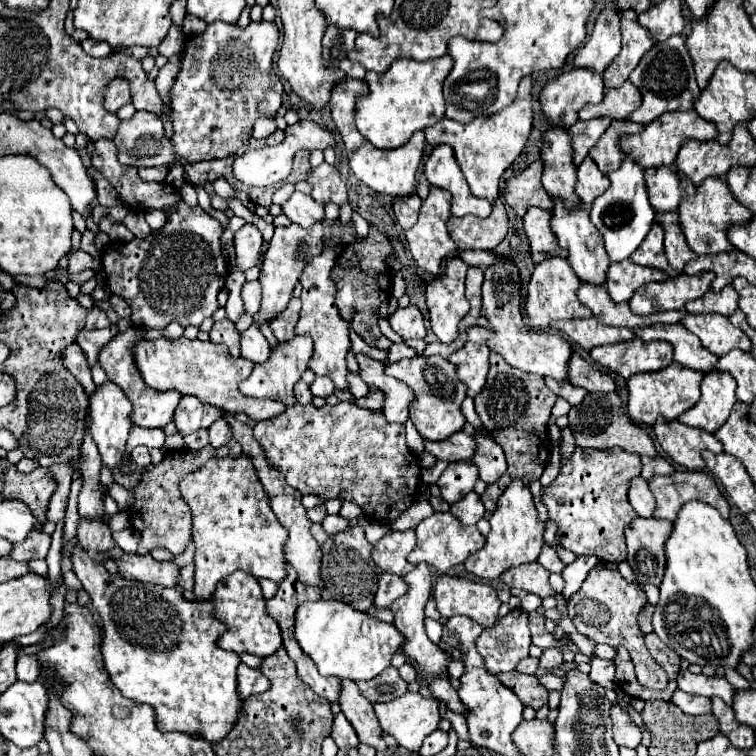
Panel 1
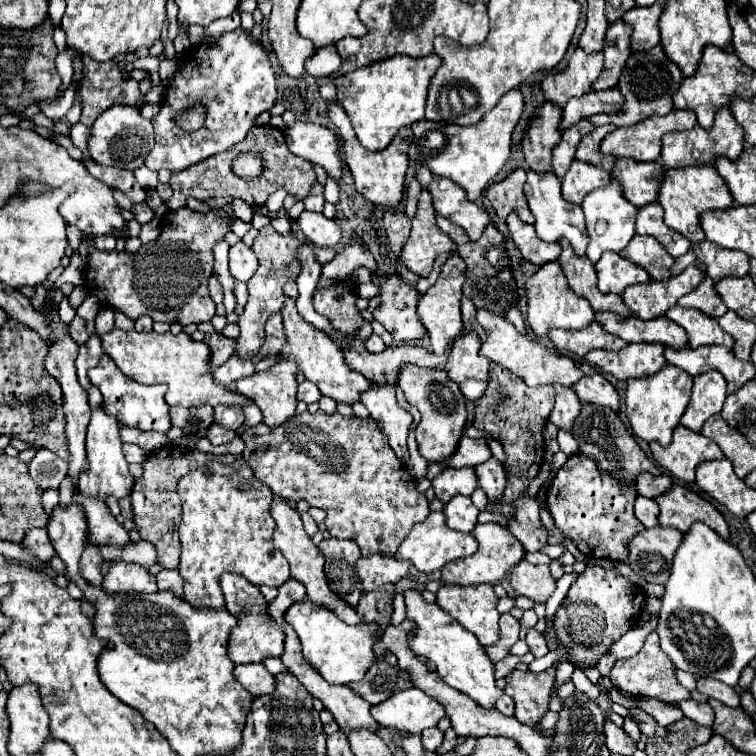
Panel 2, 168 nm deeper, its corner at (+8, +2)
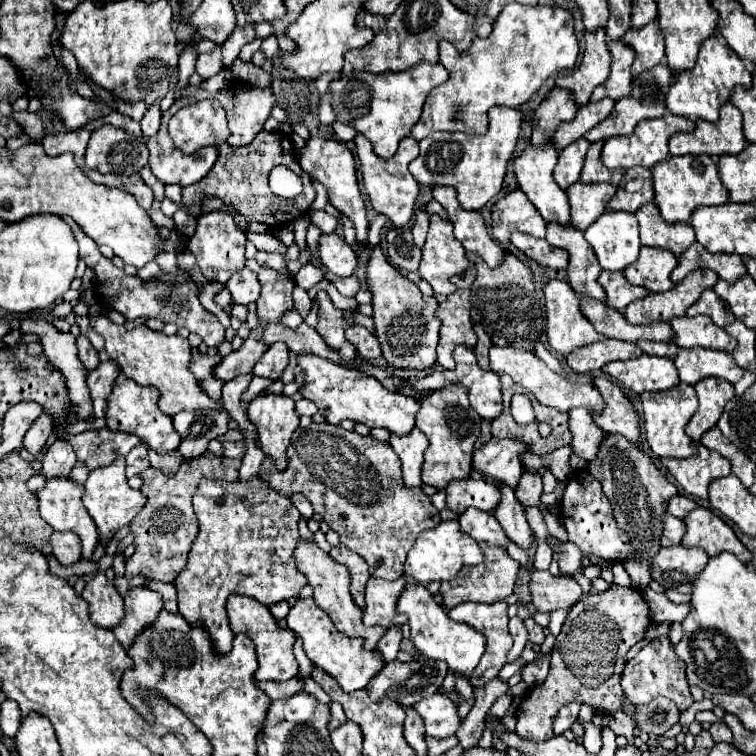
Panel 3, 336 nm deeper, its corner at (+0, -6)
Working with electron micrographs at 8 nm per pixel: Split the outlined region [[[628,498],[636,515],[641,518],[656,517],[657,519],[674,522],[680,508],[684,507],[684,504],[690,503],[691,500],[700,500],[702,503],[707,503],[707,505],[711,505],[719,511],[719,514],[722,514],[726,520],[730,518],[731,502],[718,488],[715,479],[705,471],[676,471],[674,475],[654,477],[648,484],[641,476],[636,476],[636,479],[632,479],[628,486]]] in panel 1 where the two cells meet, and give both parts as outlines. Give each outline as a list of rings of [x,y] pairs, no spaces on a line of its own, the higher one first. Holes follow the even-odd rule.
[[[676,471],[674,475],[654,477],[648,484],[649,490],[656,500],[656,509],[652,517],[674,522],[676,521],[676,515],[678,515],[680,508],[684,507],[684,504],[690,503],[691,500],[700,500],[702,503],[713,506],[726,520],[730,518],[731,502],[718,488],[715,479],[705,471]]]
[[[641,476],[632,479],[628,486],[629,503],[641,518],[651,518],[656,509],[656,500],[649,490],[649,484],[645,483]]]

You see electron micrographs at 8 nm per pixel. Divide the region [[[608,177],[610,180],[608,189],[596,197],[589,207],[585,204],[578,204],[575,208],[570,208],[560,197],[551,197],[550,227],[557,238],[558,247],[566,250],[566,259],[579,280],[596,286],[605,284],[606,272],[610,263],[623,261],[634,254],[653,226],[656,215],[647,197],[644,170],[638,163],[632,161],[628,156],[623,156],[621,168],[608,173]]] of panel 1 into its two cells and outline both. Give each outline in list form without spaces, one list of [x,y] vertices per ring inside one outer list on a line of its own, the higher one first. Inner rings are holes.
[[[623,156],[621,168],[608,173],[608,189],[596,197],[590,208],[590,221],[604,239],[605,251],[610,263],[623,261],[634,254],[646,238],[656,215],[649,204],[644,181],[644,170],[628,156]]]
[[[560,197],[552,198],[552,217],[550,219],[551,231],[557,238],[558,247],[566,250],[566,259],[572,271],[581,282],[592,285],[604,285],[606,272],[610,261],[605,251],[604,239],[599,234],[597,227],[590,221],[590,208],[585,204],[578,204],[575,208],[566,206]]]

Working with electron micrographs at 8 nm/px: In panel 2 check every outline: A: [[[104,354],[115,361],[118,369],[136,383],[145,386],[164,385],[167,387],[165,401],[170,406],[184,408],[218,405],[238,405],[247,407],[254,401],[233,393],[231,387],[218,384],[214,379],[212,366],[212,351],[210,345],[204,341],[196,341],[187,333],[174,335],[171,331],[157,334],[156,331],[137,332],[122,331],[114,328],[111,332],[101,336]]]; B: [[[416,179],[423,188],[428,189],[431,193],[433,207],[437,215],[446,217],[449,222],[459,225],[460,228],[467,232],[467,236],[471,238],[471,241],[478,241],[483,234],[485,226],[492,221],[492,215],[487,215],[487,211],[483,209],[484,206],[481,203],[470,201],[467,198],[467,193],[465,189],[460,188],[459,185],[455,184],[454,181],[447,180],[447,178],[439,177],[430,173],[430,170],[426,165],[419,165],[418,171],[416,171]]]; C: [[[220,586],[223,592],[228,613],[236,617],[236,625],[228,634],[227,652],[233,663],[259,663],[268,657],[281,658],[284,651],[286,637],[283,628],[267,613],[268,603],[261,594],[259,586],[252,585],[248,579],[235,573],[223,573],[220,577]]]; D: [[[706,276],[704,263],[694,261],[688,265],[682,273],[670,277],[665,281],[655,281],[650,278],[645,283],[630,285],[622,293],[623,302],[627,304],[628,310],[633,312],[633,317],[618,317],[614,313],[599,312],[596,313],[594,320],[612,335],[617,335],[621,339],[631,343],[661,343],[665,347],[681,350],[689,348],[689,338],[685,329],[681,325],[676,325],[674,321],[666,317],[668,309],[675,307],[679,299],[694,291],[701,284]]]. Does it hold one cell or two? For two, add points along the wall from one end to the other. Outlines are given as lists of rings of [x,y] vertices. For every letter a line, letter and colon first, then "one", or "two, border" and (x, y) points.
A: one
B: one
C: one
D: two, border (634, 316), (639, 316), (642, 319), (655, 318), (661, 315), (665, 316)

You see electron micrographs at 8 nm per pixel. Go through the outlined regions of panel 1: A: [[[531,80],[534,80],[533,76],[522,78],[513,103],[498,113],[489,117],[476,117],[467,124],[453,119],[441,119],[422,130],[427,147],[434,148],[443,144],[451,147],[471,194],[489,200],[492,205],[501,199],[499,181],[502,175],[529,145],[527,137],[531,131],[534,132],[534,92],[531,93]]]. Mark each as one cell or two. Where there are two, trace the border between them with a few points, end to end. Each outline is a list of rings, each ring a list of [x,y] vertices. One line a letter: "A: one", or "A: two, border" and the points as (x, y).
A: one

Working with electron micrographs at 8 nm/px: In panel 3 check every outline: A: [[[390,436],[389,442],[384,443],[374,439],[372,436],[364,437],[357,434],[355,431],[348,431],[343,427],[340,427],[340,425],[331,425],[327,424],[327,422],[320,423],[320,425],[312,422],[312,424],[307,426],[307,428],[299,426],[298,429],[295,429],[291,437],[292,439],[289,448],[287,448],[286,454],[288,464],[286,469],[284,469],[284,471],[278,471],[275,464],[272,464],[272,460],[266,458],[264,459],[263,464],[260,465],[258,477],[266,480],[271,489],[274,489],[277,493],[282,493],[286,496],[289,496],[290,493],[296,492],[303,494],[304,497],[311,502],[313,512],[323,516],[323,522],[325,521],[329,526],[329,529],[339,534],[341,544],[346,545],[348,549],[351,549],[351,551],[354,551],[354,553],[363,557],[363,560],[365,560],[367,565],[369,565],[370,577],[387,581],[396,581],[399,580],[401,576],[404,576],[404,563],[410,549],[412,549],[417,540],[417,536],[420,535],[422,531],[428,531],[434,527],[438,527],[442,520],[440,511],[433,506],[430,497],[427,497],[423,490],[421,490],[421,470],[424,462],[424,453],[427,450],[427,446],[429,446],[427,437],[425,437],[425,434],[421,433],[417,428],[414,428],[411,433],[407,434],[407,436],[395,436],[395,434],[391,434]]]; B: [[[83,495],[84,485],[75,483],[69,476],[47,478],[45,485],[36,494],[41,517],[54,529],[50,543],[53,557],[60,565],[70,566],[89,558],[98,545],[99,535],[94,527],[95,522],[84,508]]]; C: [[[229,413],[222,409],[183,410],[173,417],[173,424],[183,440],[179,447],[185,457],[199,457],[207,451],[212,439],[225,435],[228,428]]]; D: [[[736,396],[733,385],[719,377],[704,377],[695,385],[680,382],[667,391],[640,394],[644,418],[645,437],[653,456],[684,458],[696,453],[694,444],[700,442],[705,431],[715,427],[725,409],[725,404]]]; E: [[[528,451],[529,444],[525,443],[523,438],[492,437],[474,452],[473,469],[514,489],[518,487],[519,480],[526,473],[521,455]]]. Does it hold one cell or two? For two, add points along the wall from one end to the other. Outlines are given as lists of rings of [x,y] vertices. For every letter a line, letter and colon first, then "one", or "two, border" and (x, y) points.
A: two, border (388, 443), (398, 457), (402, 481), (408, 487), (420, 487)
B: two, border (54, 532), (72, 530), (80, 540), (81, 556), (83, 558)
C: one
D: two, border (693, 385), (692, 389), (697, 399), (697, 406), (686, 422), (684, 432), (694, 443)
E: one

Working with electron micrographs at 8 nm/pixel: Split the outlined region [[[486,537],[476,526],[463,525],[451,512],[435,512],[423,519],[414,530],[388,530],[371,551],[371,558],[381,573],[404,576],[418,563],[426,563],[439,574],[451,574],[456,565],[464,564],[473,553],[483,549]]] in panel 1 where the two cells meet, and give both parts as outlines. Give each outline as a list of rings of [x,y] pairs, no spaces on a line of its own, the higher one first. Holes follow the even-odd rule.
[[[435,512],[423,519],[415,528],[416,545],[407,556],[414,566],[426,563],[439,574],[451,574],[456,565],[464,564],[473,553],[483,549],[486,537],[481,535],[476,526],[463,525],[451,512]]]
[[[411,528],[407,531],[389,529],[388,533],[374,545],[371,558],[381,573],[404,576],[414,568],[407,556],[411,554],[415,545],[415,530]]]

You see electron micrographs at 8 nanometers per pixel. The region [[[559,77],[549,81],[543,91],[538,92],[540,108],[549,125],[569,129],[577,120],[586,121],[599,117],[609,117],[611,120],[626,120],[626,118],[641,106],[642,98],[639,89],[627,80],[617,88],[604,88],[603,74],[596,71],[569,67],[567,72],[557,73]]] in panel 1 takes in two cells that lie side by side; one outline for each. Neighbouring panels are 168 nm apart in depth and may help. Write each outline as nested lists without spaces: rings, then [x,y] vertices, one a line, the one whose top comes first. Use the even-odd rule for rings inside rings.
[[[569,67],[567,72],[557,73],[559,77],[549,81],[543,91],[538,92],[538,100],[540,108],[549,125],[569,129],[571,125],[575,125],[578,120],[579,110],[589,104],[597,104],[603,101],[604,97],[604,81],[603,74],[596,74],[596,71]]]
[[[627,80],[617,88],[604,88],[601,103],[589,104],[579,110],[578,120],[586,121],[599,117],[609,117],[611,120],[626,120],[626,118],[641,106],[642,98],[639,89]]]

